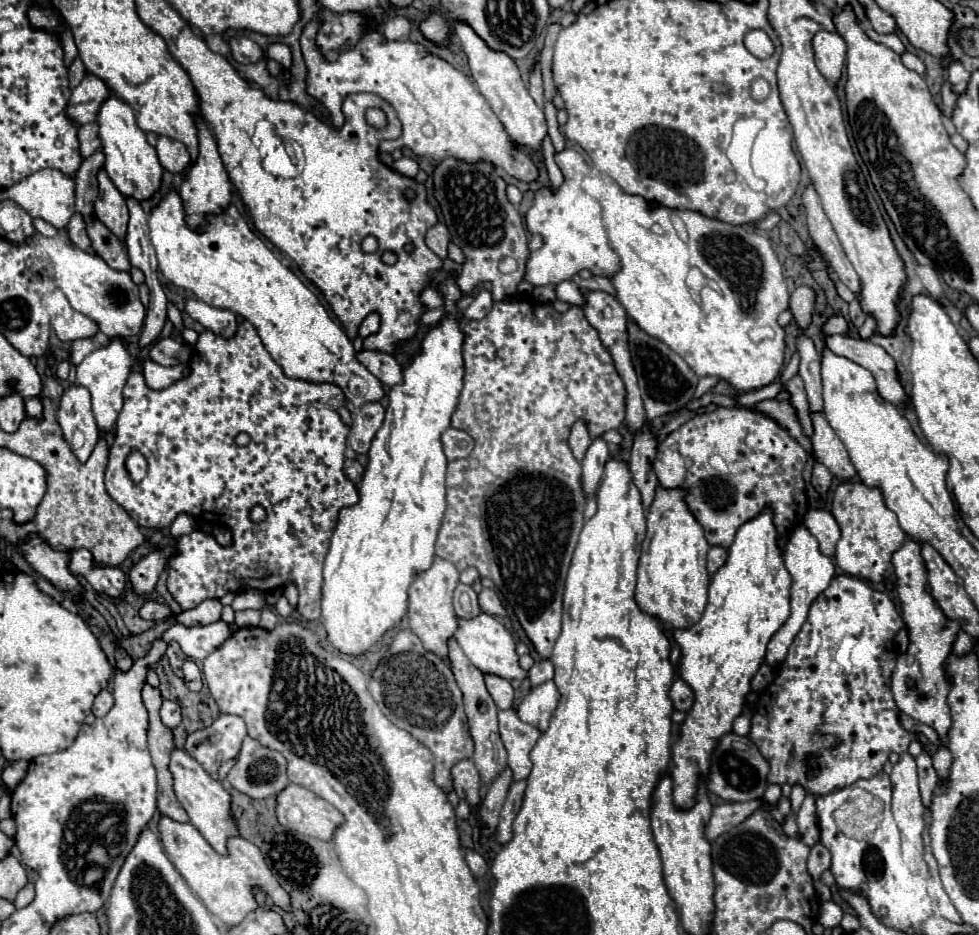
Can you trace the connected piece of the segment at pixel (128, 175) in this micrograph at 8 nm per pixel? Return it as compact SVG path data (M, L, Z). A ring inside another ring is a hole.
M110 97L108 101L104 101L104 107L100 109L100 115L96 121L100 125L100 139L102 139L102 149L106 155L104 169L106 169L108 177L112 179L112 183L116 185L116 189L126 199L132 197L140 203L150 199L162 185L164 169L158 161L154 147L148 145L146 133L140 131L140 127L136 125L136 117L134 117L130 105L126 105L124 101L120 101L116 97Z

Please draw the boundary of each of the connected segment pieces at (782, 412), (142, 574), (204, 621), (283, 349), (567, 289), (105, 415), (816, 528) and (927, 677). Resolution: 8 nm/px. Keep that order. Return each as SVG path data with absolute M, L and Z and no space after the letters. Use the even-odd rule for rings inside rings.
M780 393L776 399L772 401L762 401L758 403L758 409L766 415L770 415L774 421L778 421L806 451L812 451L812 443L810 439L802 433L800 429L800 423L796 421L796 413L792 409L792 405L788 403L788 395L786 393Z
M172 545L164 547L162 551L152 551L148 557L144 557L140 563L136 563L130 573L128 579L132 583L132 589L136 595L148 595L154 591L156 581L160 577L160 573L164 571L164 565L168 561L168 557L174 553L176 549Z
M208 599L208 601L202 601L194 609L180 611L174 617L178 623L186 627L196 627L196 625L208 625L208 623L220 621L220 613L222 613L222 603L218 599Z
M170 193L150 213L148 225L150 225L150 241L158 255L160 273L174 285L192 291L200 301L204 301L212 307L228 309L228 311L244 317L246 321L250 321L256 327L266 351L282 367L286 377L302 379L302 381L310 381L310 383L338 385L344 391L344 395L348 397L348 401L352 401L356 407L362 407L364 403L380 401L384 397L382 383L358 361L352 343L348 341L344 331L330 319L328 311L322 307L318 297L288 267L284 267L274 257L274 253L248 227L248 223L244 221L244 217L238 213L238 209L234 205L230 205L228 211L222 215L208 217L208 225L200 227L200 231L190 231L184 223L180 195Z
M574 281L558 283L556 285L556 297L560 301L566 301L568 305L576 305L576 307L584 307L586 305L586 295Z
M116 337L116 339L112 339L112 343L108 347L96 349L90 355L86 355L84 361L76 369L76 373L78 373L76 375L76 385L82 385L82 387L86 387L90 391L92 411L94 411L96 423L98 423L102 433L114 431L116 419L118 419L118 415L122 411L122 403L124 403L122 389L124 389L126 379L130 377L130 371L132 371L130 367L132 367L132 357L124 349L124 343Z
M810 509L804 525L818 539L820 551L824 555L828 555L834 563L833 556L836 551L836 543L840 539L840 527L838 527L836 519L832 519L832 513L828 509Z
M906 541L894 553L892 563L898 577L898 597L902 601L902 619L910 633L910 647L904 655L900 655L896 669L892 673L892 693L900 711L910 715L912 719L918 719L920 723L930 725L938 733L940 745L932 755L932 765L938 773L938 779L946 783L950 777L950 767L954 757L948 749L948 731L952 727L952 715L946 703L950 683L944 675L944 661L950 655L950 645L956 633L960 631L960 623L946 619L940 607L936 607L934 599L926 593L926 567L924 567L918 543Z

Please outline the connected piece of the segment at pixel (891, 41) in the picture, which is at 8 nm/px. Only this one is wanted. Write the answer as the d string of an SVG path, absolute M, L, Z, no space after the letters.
M866 29L866 35L872 39L872 41L876 41L876 43L882 43L882 45L886 45L886 47L890 47L892 51L896 51L898 55L902 55L906 49L904 49L904 43L900 41L900 37L896 35L896 33L886 33L886 35L880 35L880 33L876 33L874 29Z

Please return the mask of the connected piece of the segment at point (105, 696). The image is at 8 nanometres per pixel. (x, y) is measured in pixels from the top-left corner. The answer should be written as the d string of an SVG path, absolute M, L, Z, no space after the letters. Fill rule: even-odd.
M100 691L98 695L96 695L96 699L94 699L94 707L92 707L92 713L96 715L96 717L104 717L110 709L114 707L114 697L112 697L112 693L110 691Z

